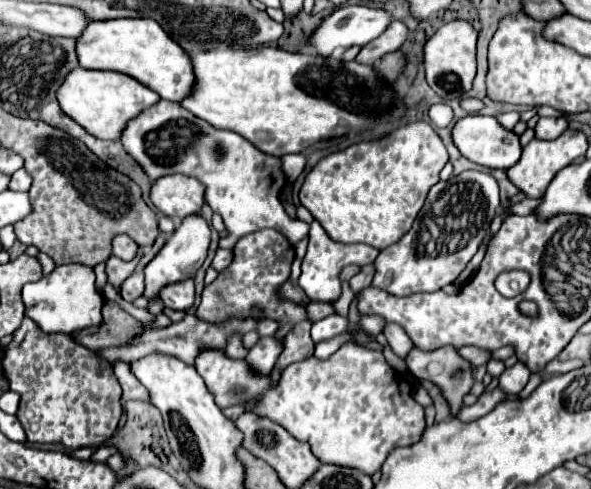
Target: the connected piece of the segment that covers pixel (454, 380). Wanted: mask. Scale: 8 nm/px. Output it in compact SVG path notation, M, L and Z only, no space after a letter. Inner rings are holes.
M441 347L431 353L413 349L405 363L417 379L433 381L443 389L443 395L451 405L451 415L461 409L461 401L473 385L473 375L471 363L461 359L455 347Z

